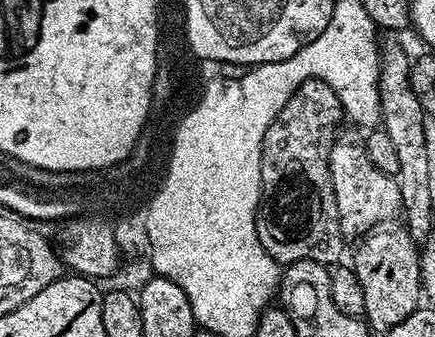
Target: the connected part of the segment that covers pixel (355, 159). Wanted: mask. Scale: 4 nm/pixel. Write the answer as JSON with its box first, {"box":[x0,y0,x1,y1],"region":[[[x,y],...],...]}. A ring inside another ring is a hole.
{"box":[329,139,403,237],"region":[[[336,139],[329,154],[329,174],[337,198],[337,214],[344,237],[362,237],[400,215],[403,203],[398,179],[390,172],[377,170],[377,166],[369,162],[367,149],[360,141],[358,144],[355,140]]]}

